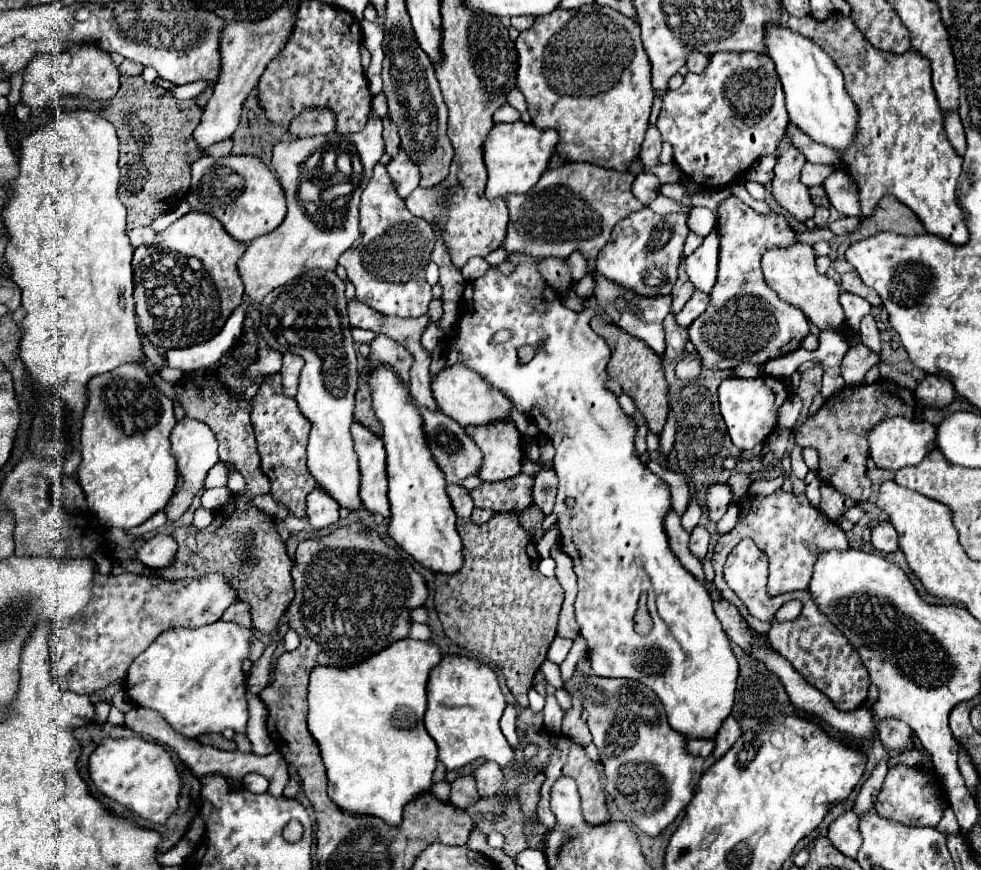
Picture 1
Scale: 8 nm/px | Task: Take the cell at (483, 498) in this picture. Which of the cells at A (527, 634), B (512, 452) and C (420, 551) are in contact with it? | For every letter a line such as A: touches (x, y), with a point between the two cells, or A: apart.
A: touches (507, 511)
B: touches (503, 479)
C: apart

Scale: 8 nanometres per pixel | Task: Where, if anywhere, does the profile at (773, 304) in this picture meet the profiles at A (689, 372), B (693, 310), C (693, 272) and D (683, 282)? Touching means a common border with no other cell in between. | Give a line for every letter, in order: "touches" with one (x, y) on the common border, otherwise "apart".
A: touches (700, 358)
B: touches (701, 313)
C: touches (718, 259)
D: apart

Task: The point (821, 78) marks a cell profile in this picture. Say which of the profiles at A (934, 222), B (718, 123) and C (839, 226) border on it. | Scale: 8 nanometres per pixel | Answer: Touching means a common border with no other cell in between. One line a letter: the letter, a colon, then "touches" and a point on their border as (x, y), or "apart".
A: touches (843, 80)
B: touches (781, 85)
C: apart

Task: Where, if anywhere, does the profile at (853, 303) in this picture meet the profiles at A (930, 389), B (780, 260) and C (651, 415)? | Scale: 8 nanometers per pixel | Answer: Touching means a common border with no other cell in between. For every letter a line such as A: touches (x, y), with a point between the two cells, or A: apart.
A: apart
B: touches (844, 313)
C: apart

